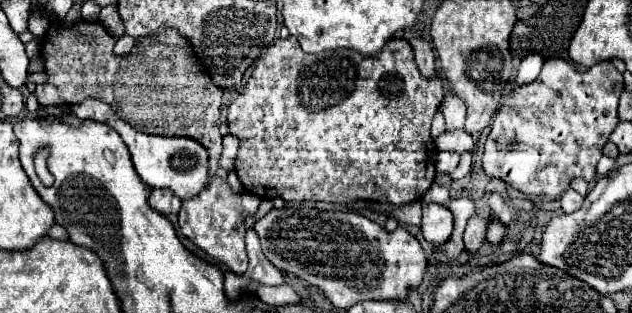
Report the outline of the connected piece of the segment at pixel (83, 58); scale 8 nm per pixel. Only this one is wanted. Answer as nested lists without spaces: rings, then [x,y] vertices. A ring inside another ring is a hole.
[[[78,21],[70,27],[60,27],[60,23],[52,23],[48,29],[40,53],[46,59],[48,81],[36,85],[36,97],[42,107],[46,105],[78,105],[86,99],[100,99],[118,113],[120,119],[128,121],[132,127],[144,133],[158,135],[188,135],[198,139],[204,147],[208,147],[214,159],[222,153],[222,135],[220,135],[220,97],[222,89],[218,89],[206,73],[202,73],[198,61],[192,55],[192,49],[184,37],[180,37],[174,29],[160,29],[146,37],[140,37],[134,49],[126,57],[116,57],[112,53],[114,41],[104,27],[94,21]]]

